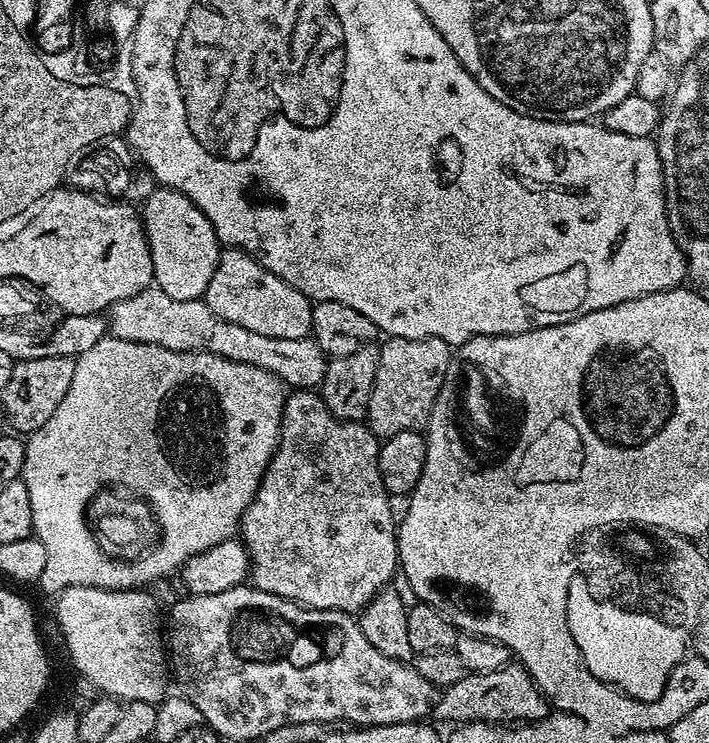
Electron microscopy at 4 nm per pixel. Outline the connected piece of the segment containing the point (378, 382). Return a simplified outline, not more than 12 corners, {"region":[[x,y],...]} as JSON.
{"region":[[394,336],[378,348],[366,423],[423,429],[453,349]]}

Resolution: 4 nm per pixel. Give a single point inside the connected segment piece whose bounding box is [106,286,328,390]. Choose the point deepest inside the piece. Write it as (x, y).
(151, 317)

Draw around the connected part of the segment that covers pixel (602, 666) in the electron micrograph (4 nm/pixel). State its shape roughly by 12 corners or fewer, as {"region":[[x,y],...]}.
{"region":[[570,580],[566,618],[595,678],[656,701],[685,659],[678,632],[594,602]]}

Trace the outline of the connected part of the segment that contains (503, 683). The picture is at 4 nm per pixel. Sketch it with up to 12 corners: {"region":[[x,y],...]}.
{"region":[[518,662],[468,672],[439,693],[449,725],[550,715]]}

